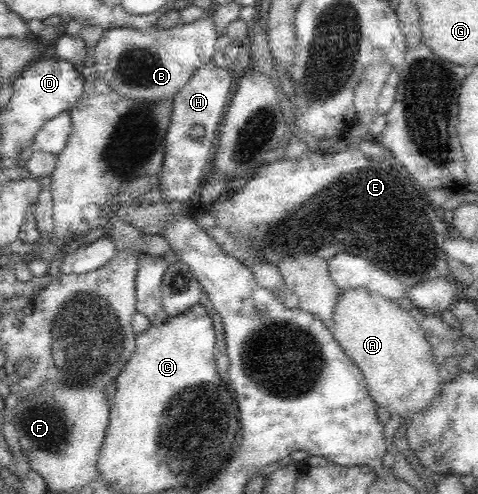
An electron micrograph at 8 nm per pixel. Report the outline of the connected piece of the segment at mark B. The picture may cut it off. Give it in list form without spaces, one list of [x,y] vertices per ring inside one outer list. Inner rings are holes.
[[[209,16],[191,23],[176,23],[169,31],[163,31],[157,26],[152,28],[153,30],[111,28],[104,32],[99,42],[91,48],[86,47],[80,34],[65,34],[58,37],[57,57],[78,67],[93,64],[94,75],[125,97],[145,102],[173,100],[195,71],[212,61],[219,33]]]

